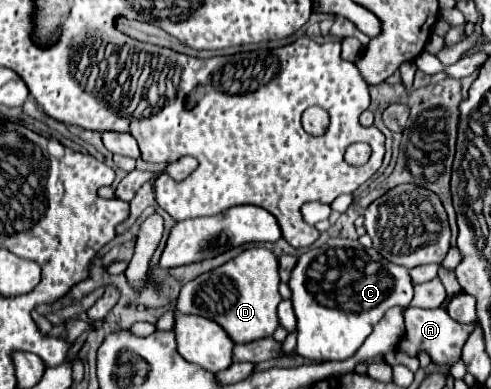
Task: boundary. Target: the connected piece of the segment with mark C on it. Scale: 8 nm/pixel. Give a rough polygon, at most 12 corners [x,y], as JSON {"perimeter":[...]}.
{"perimeter":[[353,239],[297,259],[297,353],[343,361],[411,275]]}

